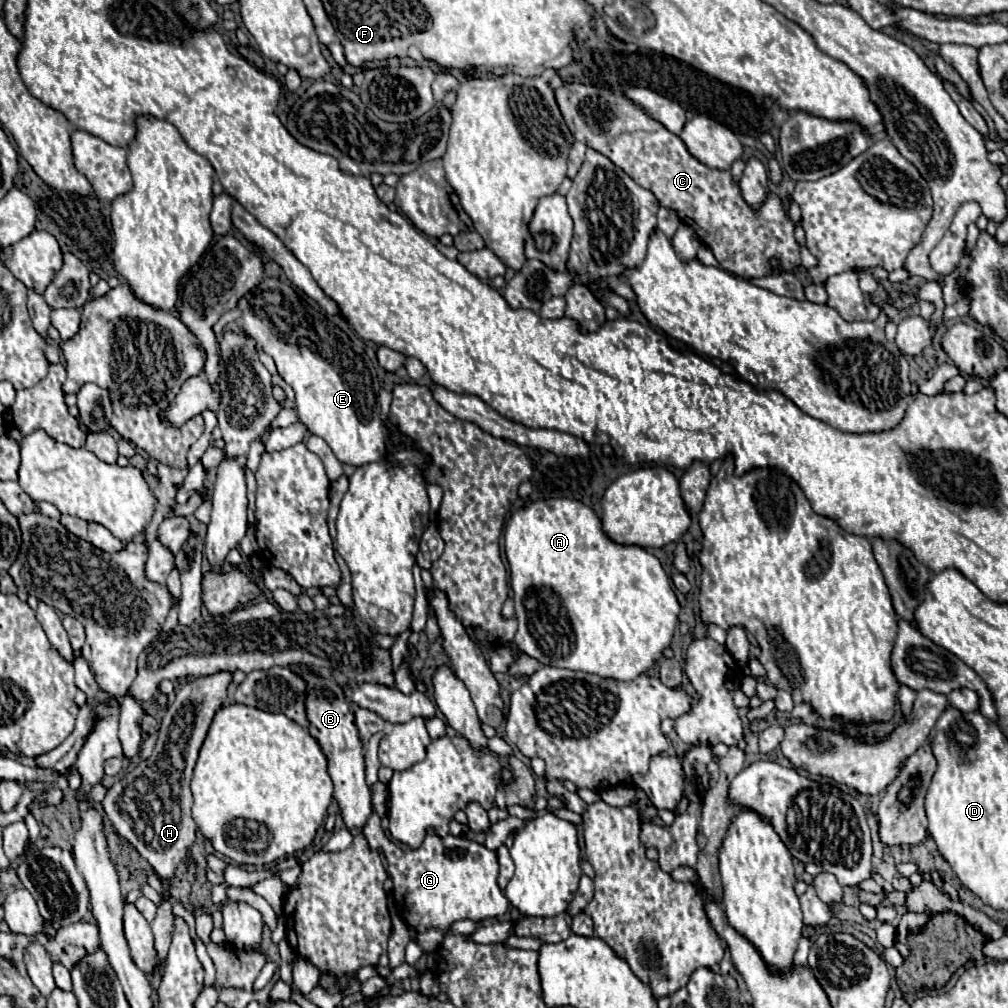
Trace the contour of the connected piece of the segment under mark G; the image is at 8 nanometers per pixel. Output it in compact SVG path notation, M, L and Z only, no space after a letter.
M373 808L369 822L361 830L371 848L385 854L389 862L389 876L393 880L393 900L399 916L415 930L425 932L429 928L447 930L457 920L499 918L507 912L509 900L497 886L499 862L497 852L477 844L465 836L427 836L417 850L401 848L389 842L381 828L381 818Z

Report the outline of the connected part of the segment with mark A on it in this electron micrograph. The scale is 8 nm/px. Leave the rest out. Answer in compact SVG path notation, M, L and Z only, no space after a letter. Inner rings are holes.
M547 498L547 500L527 502L523 508L519 508L517 512L511 514L511 518L505 524L503 537L505 554L507 554L507 562L509 562L509 570L511 570L511 590L515 594L513 596L515 618L519 622L519 628L515 634L515 644L519 646L519 650L523 654L527 654L547 666L581 670L581 672L589 672L589 674L597 674L597 676L613 678L613 680L633 680L641 672L651 668L651 664L655 660L661 658L661 652L669 646L669 642L673 638L673 632L679 622L677 616L679 616L681 608L679 608L679 602L677 602L673 588L671 588L671 582L669 582L667 574L663 572L659 560L651 552L643 550L641 546L627 546L627 544L613 542L601 528L603 528L601 520L593 512L593 508L585 506L579 500L569 500L569 498Z

